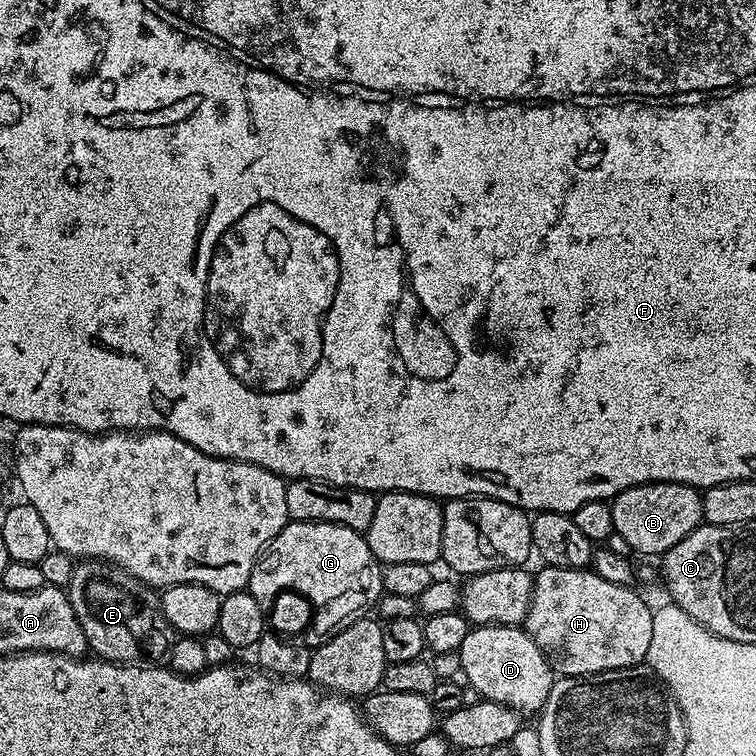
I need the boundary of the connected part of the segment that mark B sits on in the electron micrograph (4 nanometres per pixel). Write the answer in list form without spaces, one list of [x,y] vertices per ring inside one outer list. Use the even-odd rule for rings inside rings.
[[[639,484],[627,488],[610,501],[614,532],[622,534],[622,538],[630,542],[633,553],[641,552],[644,558],[663,557],[665,552],[678,546],[686,534],[700,527],[704,518],[703,501],[703,495],[697,489],[685,484]]]

